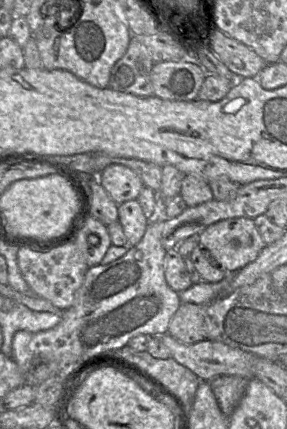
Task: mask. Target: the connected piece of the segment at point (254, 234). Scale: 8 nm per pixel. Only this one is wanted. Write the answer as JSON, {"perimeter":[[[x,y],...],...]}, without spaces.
{"perimeter":[[[247,217],[210,225],[200,234],[199,242],[227,273],[235,273],[253,262],[266,246],[254,219]]]}

